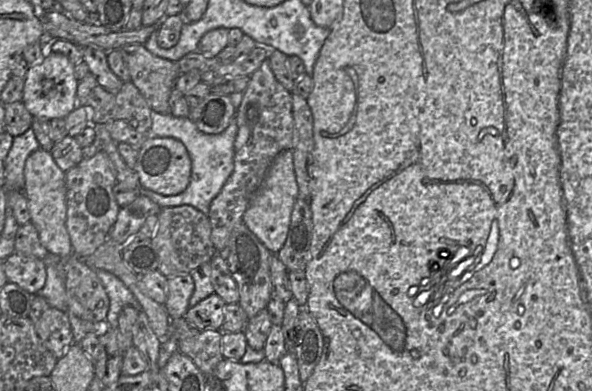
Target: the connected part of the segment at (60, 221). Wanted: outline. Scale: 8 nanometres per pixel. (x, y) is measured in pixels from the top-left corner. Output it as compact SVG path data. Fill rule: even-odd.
M42 148L27 158L24 167L24 193L28 201L31 221L36 227L42 245L49 253L60 257L69 257L73 253L70 236L66 228L66 172L56 164L52 153Z

